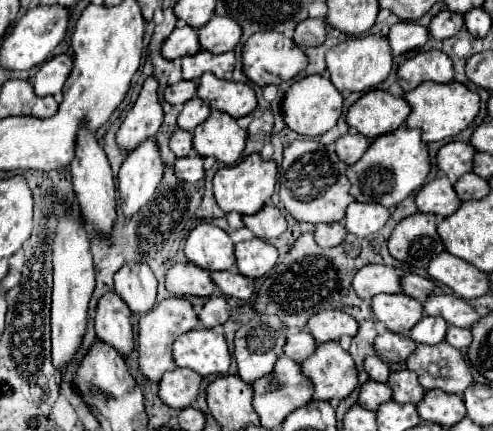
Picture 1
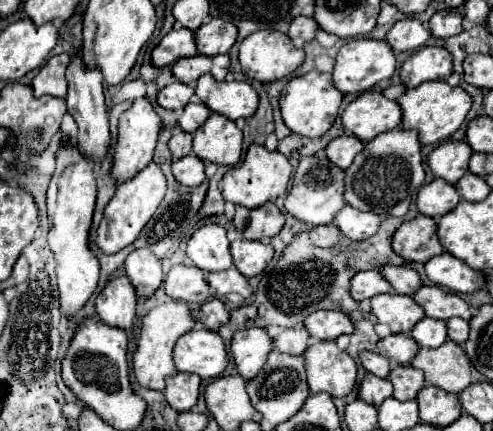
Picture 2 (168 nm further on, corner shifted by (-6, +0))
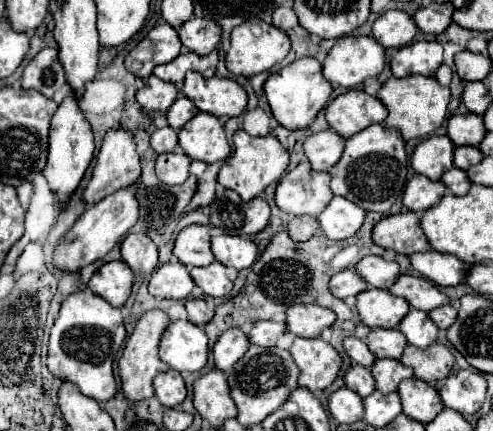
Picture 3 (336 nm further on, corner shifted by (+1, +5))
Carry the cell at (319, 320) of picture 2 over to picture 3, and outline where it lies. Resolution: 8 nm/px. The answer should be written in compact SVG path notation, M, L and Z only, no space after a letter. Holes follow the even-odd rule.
M295 305L287 311L287 329L299 337L319 337L335 319L331 309L319 305Z

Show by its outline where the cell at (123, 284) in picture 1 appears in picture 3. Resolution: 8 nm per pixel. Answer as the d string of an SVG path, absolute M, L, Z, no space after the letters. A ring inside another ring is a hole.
M127 235L121 243L121 257L137 277L147 277L157 265L157 247L147 235Z

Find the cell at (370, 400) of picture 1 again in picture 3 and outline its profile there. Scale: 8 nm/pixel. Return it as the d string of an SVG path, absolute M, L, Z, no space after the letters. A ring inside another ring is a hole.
M353 365L349 371L345 371L343 379L345 379L345 387L359 393L361 399L365 399L369 393L375 391L375 381L373 381L373 375L367 367Z

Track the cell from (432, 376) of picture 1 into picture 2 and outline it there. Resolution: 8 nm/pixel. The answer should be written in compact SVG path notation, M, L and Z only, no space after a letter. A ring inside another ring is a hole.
M446 340L440 348L420 348L416 358L410 362L414 368L424 372L424 378L428 384L462 384L462 386L440 386L442 390L450 390L452 394L458 394L472 382L470 378L470 362L464 350L452 342Z

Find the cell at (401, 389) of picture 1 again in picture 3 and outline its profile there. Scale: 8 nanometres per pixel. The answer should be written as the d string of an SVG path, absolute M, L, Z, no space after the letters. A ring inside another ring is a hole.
M377 359L371 367L371 373L377 381L377 389L387 393L397 391L399 383L413 377L413 369L409 369L407 365L401 365L401 361L397 359Z

